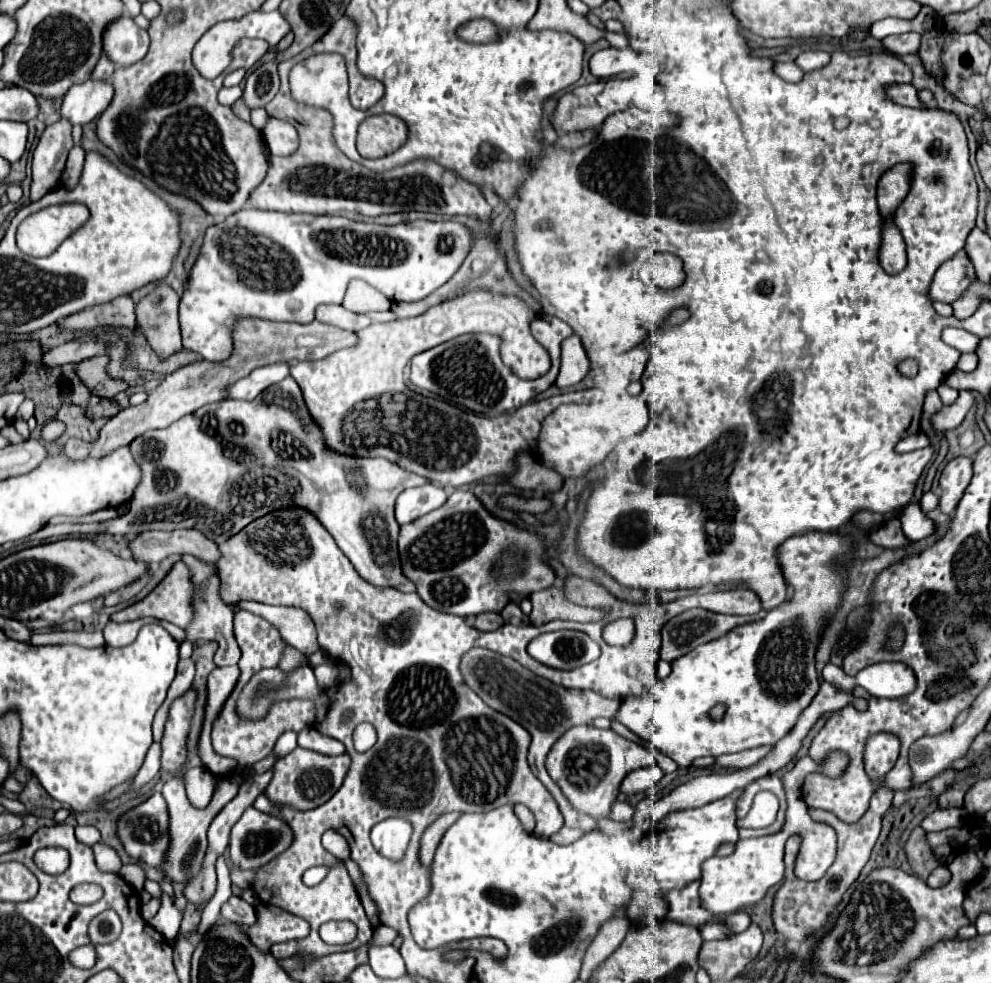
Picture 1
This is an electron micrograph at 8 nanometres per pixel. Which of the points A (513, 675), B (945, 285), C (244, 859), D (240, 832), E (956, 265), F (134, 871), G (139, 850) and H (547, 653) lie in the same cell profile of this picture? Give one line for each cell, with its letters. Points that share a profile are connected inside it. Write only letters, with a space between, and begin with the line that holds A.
A
B E
C D
F
G
H

